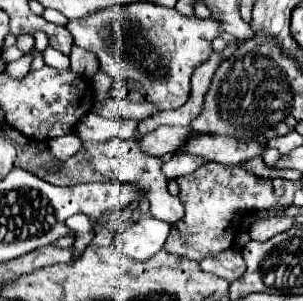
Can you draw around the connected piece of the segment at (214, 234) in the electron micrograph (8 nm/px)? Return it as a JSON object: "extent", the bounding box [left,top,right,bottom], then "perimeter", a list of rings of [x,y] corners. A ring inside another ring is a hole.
{"extent":[165,161,277,261],"perimeter":[[[211,161],[205,163],[205,167],[199,167],[193,175],[179,177],[177,183],[181,189],[179,197],[185,205],[185,219],[173,225],[165,249],[193,261],[201,261],[213,251],[233,247],[233,239],[237,235],[237,227],[245,209],[267,209],[277,203],[271,179],[257,177],[241,165],[225,167]]]}

